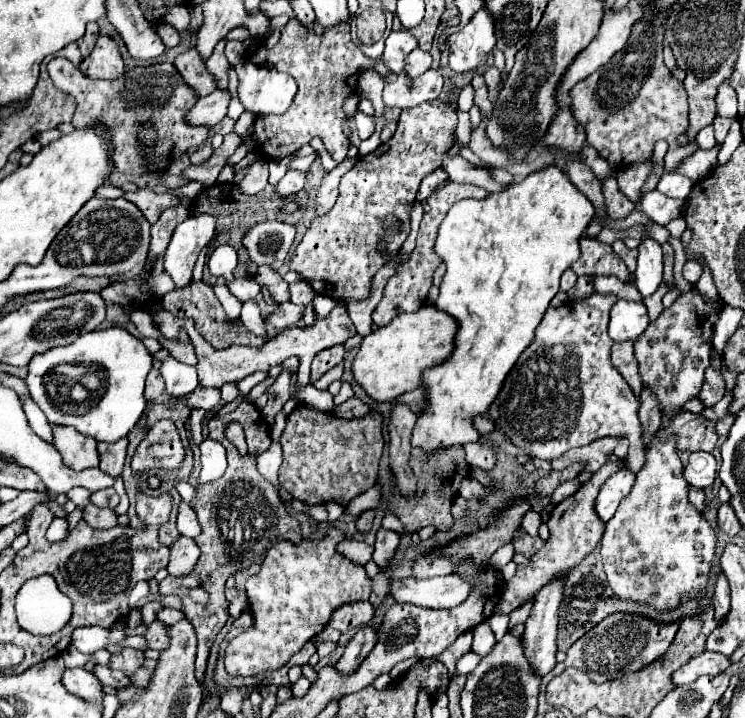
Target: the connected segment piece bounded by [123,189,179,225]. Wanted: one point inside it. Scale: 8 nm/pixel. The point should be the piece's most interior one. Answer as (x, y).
(152, 204)

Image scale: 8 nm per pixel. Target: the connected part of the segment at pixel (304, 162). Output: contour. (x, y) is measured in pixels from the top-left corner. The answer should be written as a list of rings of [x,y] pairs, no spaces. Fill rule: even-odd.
[[[311,154],[305,157],[299,157],[290,163],[287,170],[308,171],[311,164],[315,160],[315,157],[316,154]]]

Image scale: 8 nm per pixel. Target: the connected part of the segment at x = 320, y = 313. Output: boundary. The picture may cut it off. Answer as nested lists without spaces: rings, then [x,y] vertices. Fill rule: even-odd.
[[[317,295],[313,299],[313,305],[315,305],[315,315],[317,317],[325,317],[325,315],[331,313],[331,309],[337,305],[337,301],[335,299],[329,299],[327,295]]]

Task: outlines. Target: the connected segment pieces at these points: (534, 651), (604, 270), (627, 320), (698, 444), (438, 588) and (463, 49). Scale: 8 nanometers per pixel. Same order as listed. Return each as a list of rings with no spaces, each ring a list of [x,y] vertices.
[[[553,579],[549,587],[541,587],[537,591],[535,605],[531,609],[529,619],[525,621],[523,633],[523,647],[525,655],[539,675],[547,675],[555,665],[557,653],[557,621],[559,621],[559,607],[563,601],[563,587],[565,579]]]
[[[581,239],[581,257],[571,267],[577,275],[615,275],[621,281],[629,281],[633,273],[615,255],[613,247],[597,239]]]
[[[617,299],[611,311],[609,337],[613,341],[625,341],[625,339],[637,341],[637,337],[645,331],[647,325],[649,325],[649,317],[643,303]]]
[[[685,411],[669,423],[667,429],[659,431],[657,437],[665,437],[669,433],[677,433],[677,449],[681,451],[713,451],[717,443],[717,431],[715,431],[715,421],[705,419],[699,413]]]
[[[457,575],[433,577],[433,579],[397,579],[391,583],[389,597],[397,603],[413,603],[431,609],[455,607],[465,601],[471,585]]]
[[[485,9],[477,11],[465,27],[455,31],[447,39],[447,43],[449,43],[449,67],[455,73],[475,71],[477,67],[485,65],[487,55],[491,55],[495,47],[491,15]]]

